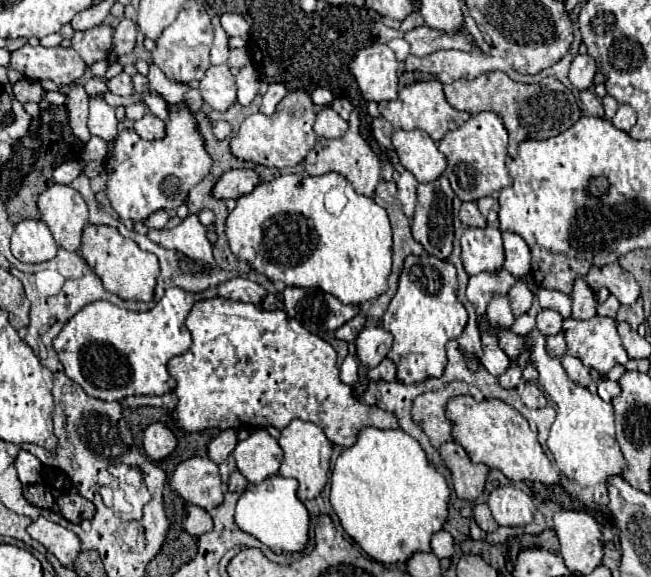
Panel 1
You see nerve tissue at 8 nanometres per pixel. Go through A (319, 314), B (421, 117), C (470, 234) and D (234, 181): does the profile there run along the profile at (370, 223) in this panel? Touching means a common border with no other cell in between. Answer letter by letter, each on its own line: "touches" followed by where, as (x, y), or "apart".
A: touches (325, 292)
B: apart
C: apart
D: touches (248, 192)

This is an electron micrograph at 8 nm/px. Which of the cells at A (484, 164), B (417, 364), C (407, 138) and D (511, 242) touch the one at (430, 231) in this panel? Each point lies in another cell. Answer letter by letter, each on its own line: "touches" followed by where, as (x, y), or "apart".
A: touches (450, 184)
B: touches (435, 256)
C: touches (432, 180)
D: apart

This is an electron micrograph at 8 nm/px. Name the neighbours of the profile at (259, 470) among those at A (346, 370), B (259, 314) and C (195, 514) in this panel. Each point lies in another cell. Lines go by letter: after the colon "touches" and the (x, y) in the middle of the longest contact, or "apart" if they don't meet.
A: apart
B: touches (258, 428)
C: apart

